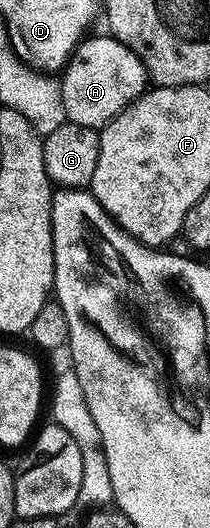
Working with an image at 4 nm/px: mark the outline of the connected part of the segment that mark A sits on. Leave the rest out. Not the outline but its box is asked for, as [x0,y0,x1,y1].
[59,32,147,128]

